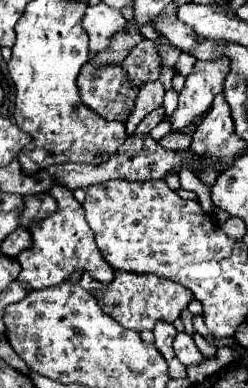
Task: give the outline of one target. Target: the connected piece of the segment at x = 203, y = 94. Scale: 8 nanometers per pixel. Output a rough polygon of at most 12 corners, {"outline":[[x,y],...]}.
{"outline":[[229,57],[197,61],[185,77],[173,129],[209,111]]}

